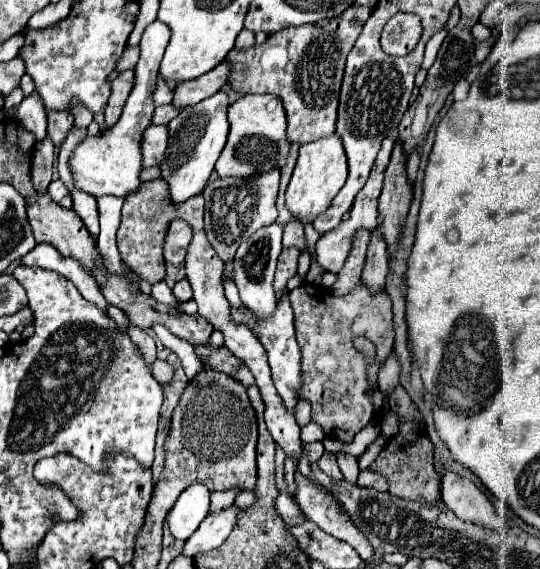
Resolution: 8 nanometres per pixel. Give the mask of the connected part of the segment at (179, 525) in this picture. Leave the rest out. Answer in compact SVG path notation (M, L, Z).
M202 483L190 485L186 491L182 491L168 513L170 535L178 541L186 541L198 529L198 523L202 523L202 519L206 517L208 507L210 491L202 487Z

